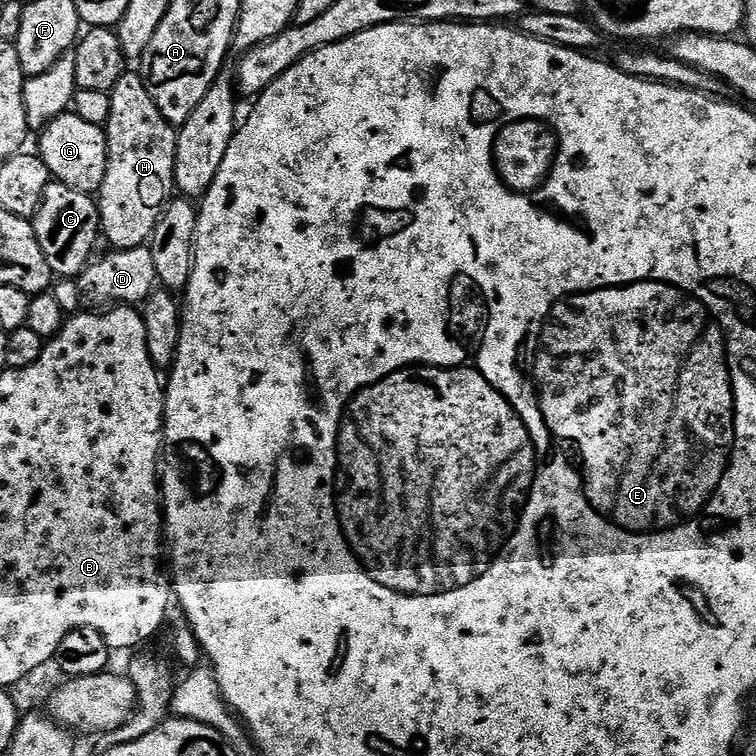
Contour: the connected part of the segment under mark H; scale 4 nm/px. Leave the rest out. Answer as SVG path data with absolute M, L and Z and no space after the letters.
M125 71L122 78L110 93L110 118L106 125L108 134L108 165L106 178L98 193L100 206L100 230L103 239L117 248L142 248L152 239L152 231L158 222L161 211L174 192L174 162L176 161L177 129L166 118L162 118L162 110L154 106L154 98L150 98L150 90L144 85L143 76L135 71Z

